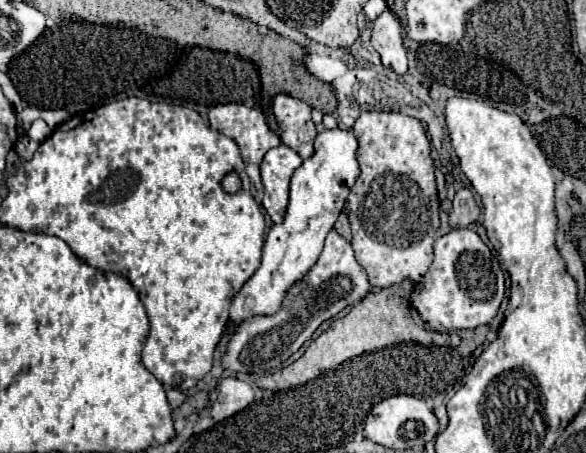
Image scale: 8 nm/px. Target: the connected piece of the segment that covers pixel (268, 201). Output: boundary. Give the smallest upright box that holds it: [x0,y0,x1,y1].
[260,146,302,224]

